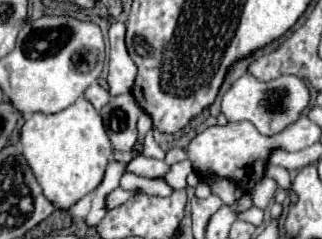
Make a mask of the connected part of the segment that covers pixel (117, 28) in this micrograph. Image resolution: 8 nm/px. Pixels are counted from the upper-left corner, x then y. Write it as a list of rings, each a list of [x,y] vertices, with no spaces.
[[[122,21],[112,23],[110,27],[110,61],[108,61],[108,87],[112,95],[130,93],[136,77],[136,65],[130,59],[124,45],[126,27]]]

